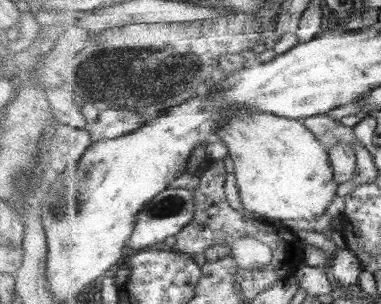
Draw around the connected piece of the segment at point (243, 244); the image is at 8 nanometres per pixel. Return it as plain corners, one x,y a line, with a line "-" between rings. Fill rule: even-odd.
247,236
228,245
231,247
230,255
238,261
242,269
263,269
274,260
274,249
257,238

